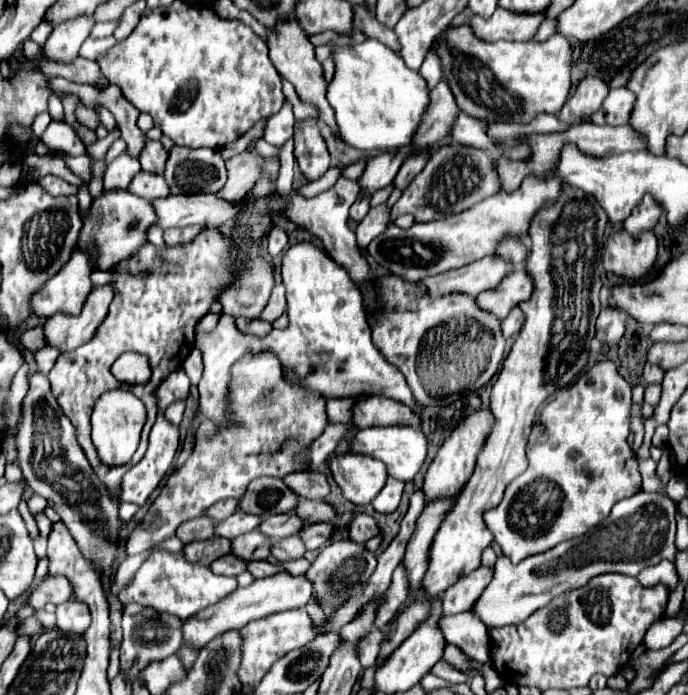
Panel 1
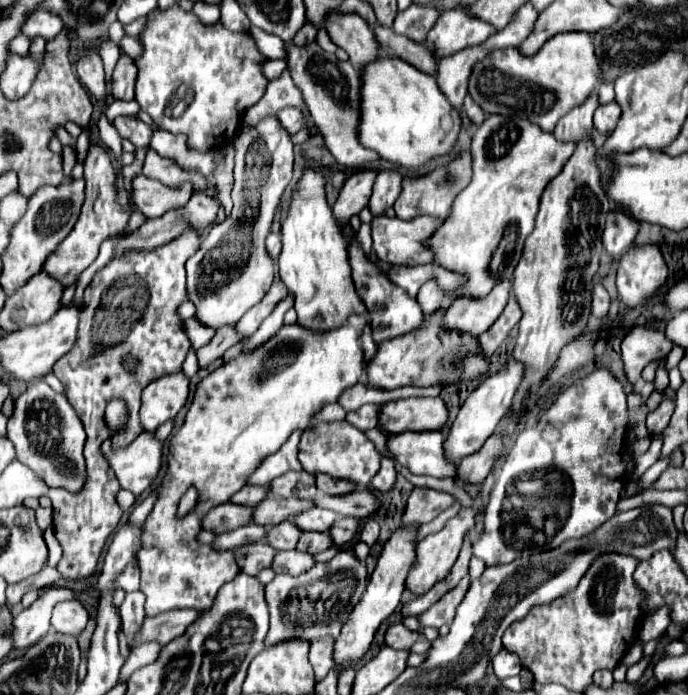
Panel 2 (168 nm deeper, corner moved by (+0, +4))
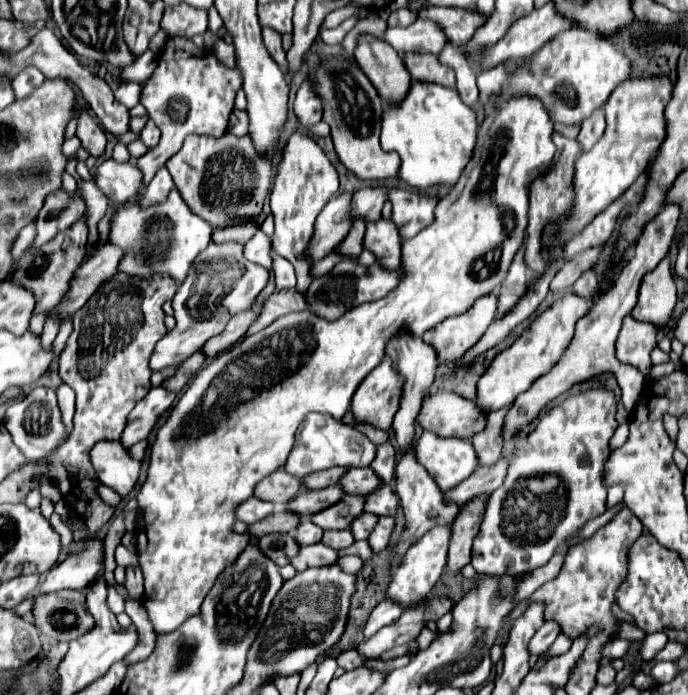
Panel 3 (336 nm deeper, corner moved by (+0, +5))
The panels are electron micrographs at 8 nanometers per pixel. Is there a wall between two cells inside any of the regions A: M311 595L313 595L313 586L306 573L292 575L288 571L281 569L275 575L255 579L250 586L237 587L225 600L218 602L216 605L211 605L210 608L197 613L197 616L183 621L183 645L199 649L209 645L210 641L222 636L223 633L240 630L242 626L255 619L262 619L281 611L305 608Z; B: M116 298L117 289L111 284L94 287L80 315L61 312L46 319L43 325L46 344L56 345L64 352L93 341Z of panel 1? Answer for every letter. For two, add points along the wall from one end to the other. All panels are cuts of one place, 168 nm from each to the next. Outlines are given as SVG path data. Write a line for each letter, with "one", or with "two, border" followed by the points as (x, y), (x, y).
A: one
B: one

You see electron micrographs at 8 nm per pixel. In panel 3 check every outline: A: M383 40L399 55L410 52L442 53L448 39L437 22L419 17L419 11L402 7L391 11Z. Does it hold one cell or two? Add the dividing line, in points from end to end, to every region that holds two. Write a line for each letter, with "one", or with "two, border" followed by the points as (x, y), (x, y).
A: two, border (418, 16), (408, 26), (388, 27)

